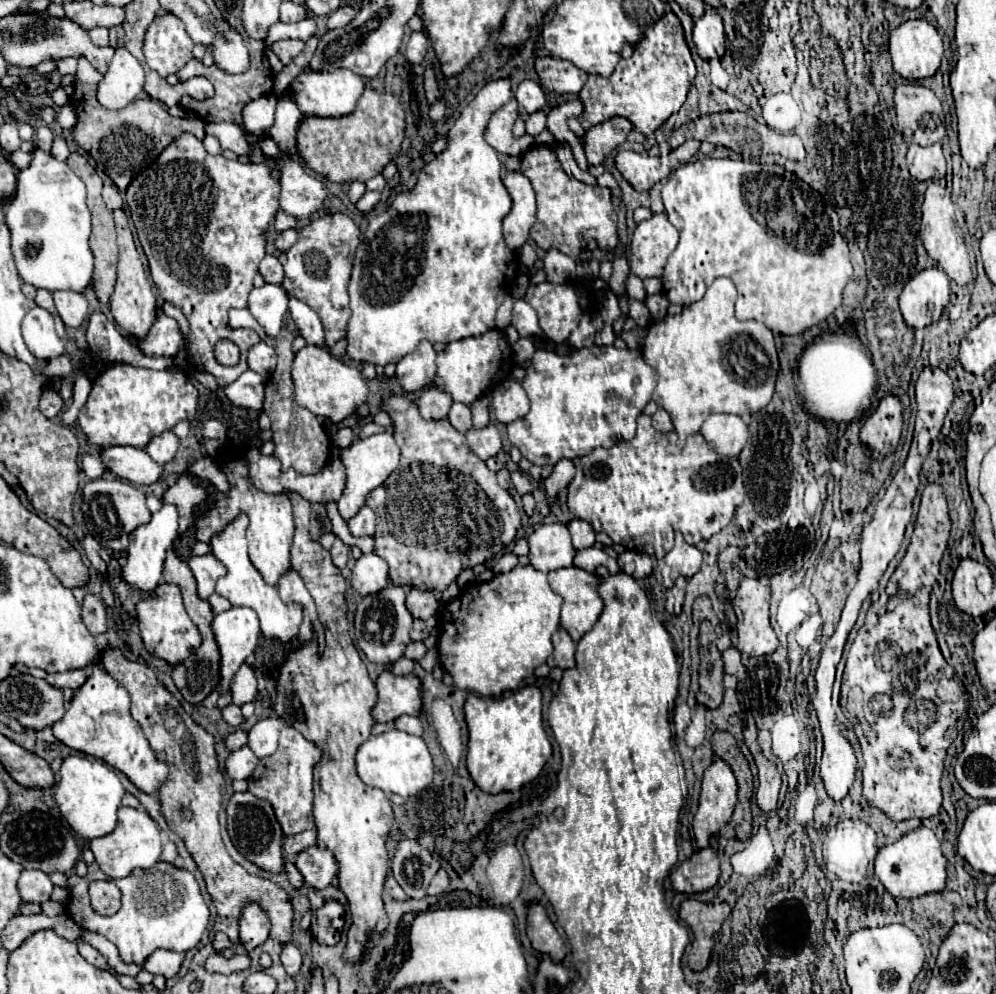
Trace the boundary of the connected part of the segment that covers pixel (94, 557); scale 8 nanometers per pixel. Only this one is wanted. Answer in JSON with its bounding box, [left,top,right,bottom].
[80,534,106,574]

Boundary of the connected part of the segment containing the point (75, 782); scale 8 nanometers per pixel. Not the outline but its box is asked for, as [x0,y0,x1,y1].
[56,756,124,840]

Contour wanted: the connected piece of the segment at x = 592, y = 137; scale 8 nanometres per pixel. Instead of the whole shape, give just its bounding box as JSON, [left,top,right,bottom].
[582,116,632,166]

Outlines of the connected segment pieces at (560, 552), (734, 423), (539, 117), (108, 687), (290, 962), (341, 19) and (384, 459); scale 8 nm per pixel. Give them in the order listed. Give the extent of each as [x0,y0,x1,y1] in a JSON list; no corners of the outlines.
[[530,524,574,572],[700,414,748,456],[526,110,546,136],[52,662,168,794],[282,944,302,976],[328,6,356,30],[338,432,400,520]]

